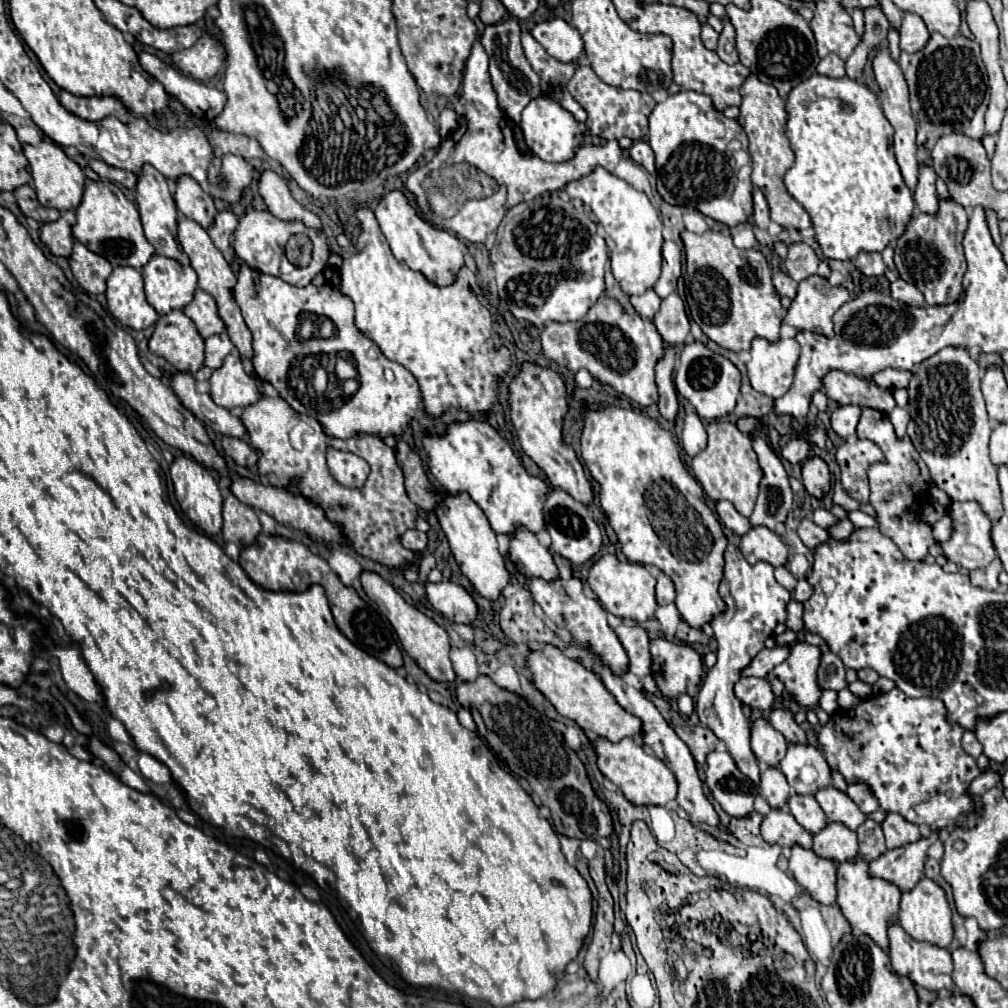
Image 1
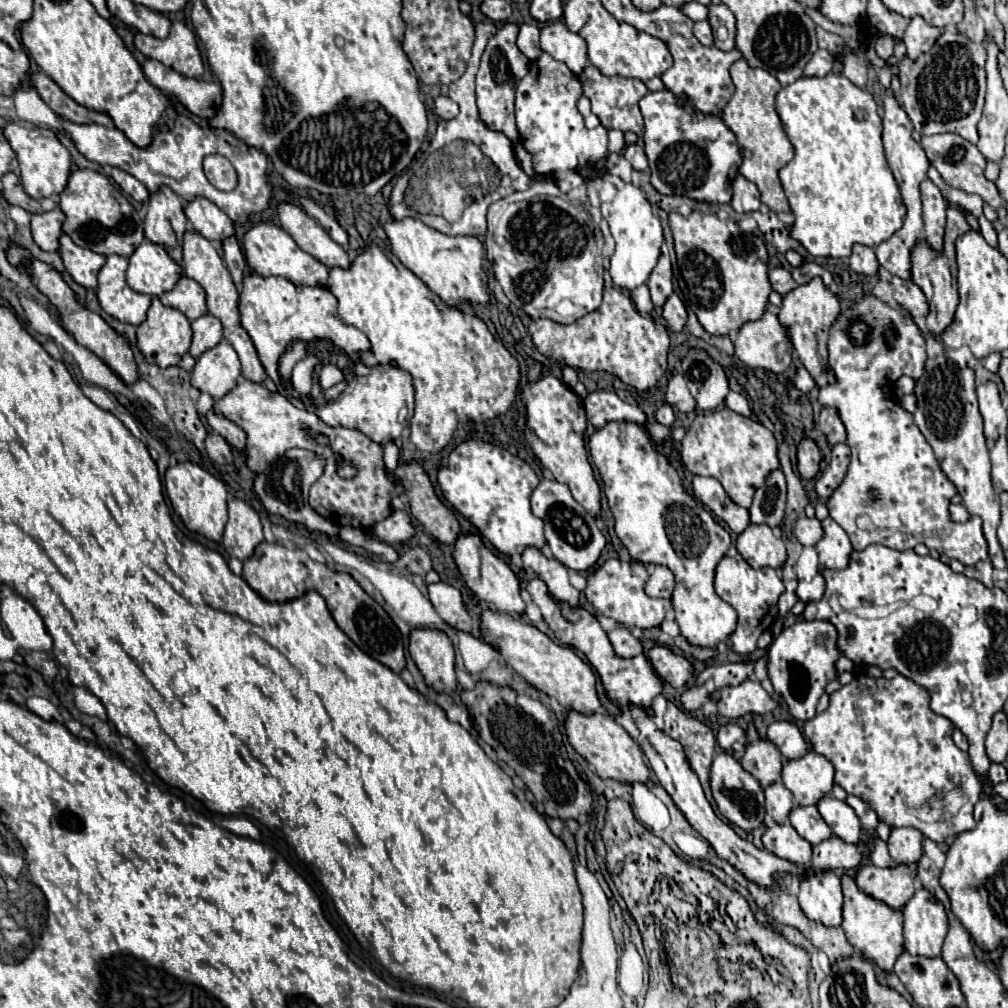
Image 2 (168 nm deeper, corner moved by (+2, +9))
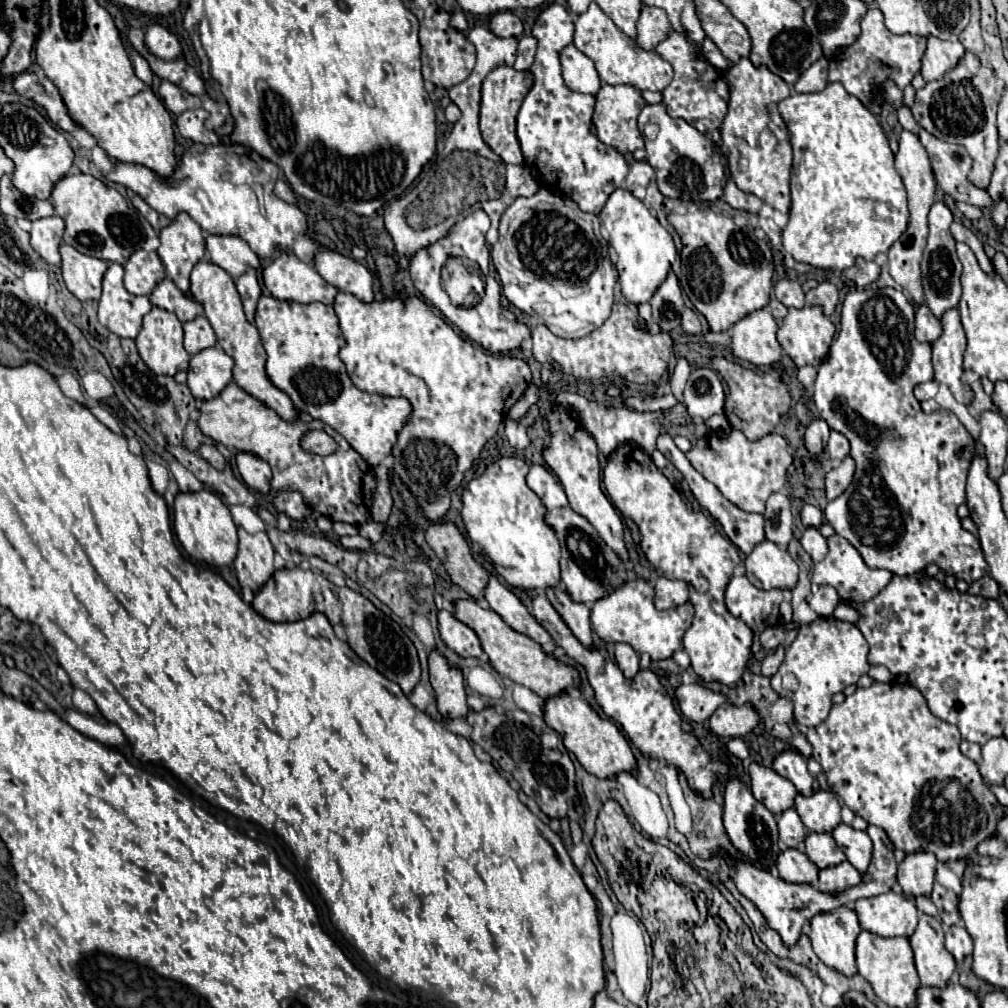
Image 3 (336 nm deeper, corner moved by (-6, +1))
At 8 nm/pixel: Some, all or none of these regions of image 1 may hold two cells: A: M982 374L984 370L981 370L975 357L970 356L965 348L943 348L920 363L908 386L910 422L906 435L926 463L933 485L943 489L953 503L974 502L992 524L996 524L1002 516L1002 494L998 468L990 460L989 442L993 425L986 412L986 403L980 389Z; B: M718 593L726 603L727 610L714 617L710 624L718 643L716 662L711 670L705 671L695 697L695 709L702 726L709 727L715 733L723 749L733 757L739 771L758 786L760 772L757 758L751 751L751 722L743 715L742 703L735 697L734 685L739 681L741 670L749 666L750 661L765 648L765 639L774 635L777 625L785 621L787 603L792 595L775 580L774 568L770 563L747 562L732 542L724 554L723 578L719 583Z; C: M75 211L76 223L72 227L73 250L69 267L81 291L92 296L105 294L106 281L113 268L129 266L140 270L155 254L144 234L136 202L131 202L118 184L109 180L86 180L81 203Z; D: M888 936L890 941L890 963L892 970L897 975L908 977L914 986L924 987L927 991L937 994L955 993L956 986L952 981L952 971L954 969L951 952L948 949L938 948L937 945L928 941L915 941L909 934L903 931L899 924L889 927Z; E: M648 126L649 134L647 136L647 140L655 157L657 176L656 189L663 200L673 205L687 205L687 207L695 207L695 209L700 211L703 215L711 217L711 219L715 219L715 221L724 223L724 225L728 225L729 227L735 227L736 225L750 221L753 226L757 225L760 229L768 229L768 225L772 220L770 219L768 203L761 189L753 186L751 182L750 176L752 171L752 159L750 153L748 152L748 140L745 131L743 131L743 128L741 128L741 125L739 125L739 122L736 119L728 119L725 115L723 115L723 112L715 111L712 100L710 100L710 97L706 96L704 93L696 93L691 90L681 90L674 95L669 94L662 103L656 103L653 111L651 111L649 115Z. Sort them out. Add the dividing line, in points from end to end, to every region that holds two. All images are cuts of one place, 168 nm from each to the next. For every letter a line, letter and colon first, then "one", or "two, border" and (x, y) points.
A: one
B: one
C: two, border (74, 240), (79, 240), (90, 250), (100, 254), (113, 267)
D: one
E: two, border (754, 186), (751, 192), (752, 211), (749, 214), (748, 220)

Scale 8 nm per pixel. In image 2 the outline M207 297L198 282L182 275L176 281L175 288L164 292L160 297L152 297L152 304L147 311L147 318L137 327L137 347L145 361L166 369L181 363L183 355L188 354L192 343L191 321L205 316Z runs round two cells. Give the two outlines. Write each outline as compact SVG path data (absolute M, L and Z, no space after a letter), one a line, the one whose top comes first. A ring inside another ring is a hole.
M182 275L179 281L176 281L175 288L164 292L160 300L165 306L180 310L189 321L197 320L208 313L205 291L188 276Z
M152 297L152 304L147 311L147 318L137 327L137 347L145 361L166 369L181 363L183 355L188 354L192 343L191 321L180 310L165 306L160 297Z

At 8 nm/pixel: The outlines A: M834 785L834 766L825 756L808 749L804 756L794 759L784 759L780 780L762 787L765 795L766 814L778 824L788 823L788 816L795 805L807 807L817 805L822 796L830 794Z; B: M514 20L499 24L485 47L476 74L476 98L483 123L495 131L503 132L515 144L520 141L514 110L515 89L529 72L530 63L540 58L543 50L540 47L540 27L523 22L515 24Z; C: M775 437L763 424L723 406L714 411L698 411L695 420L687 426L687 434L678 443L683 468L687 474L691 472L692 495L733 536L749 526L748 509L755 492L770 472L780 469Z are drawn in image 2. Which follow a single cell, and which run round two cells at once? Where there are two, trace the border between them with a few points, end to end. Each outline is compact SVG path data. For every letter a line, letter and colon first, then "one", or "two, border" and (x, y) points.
A: two, border (780, 780), (790, 792), (796, 804)
B: two, border (520, 24), (515, 43), (530, 62)
C: two, border (691, 476), (714, 477), (724, 491), (738, 505), (747, 509)

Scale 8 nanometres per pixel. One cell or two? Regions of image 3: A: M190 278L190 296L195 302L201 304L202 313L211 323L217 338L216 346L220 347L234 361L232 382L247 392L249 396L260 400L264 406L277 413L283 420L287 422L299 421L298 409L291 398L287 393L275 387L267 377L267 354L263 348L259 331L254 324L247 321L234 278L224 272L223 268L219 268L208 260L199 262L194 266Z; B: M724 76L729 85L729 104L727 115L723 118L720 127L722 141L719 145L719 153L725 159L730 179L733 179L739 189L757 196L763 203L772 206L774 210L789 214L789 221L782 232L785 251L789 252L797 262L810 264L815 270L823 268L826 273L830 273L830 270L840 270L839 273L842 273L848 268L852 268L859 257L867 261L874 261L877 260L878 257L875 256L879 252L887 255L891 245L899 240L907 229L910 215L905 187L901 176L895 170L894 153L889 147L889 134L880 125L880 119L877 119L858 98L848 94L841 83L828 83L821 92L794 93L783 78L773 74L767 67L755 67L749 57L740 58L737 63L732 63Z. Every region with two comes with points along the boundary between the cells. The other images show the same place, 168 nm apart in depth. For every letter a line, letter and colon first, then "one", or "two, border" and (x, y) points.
A: one
B: two, border (791, 90), (777, 105), (788, 130), (792, 154), (788, 213)

